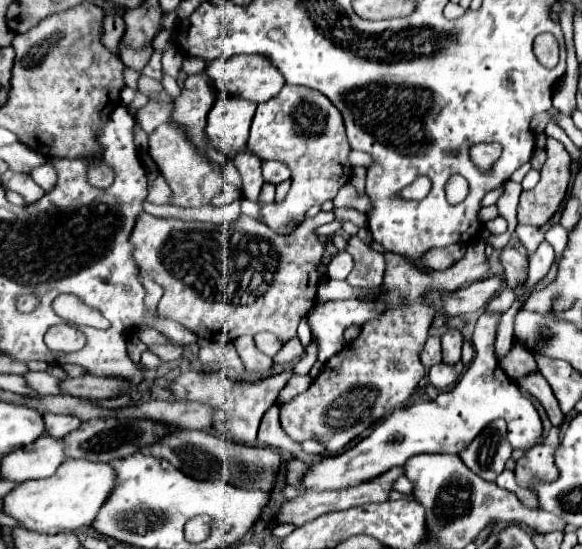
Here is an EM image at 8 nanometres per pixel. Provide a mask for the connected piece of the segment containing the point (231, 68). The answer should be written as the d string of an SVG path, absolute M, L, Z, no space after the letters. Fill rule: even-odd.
M236 55L230 59L216 59L212 63L208 63L206 67L206 75L214 81L214 87L230 97L240 97L252 103L264 103L268 99L272 99L282 85L286 83L282 79L282 75L278 75L278 71L274 71L274 67L270 67L270 63L266 63L266 59L258 59L256 55Z

